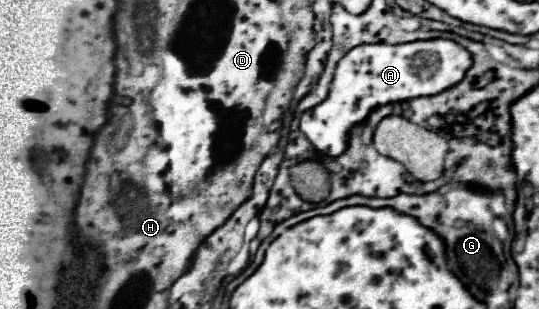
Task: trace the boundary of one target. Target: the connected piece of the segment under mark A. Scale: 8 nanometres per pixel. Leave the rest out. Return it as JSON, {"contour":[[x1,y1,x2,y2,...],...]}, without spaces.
{"contour":[[418,40,408,44,360,44,352,48,336,66,330,94,300,118,300,130,312,146,336,158,350,144,350,130,370,114,370,110,410,100,418,96,440,94,466,76,472,66,472,54,454,40]]}

